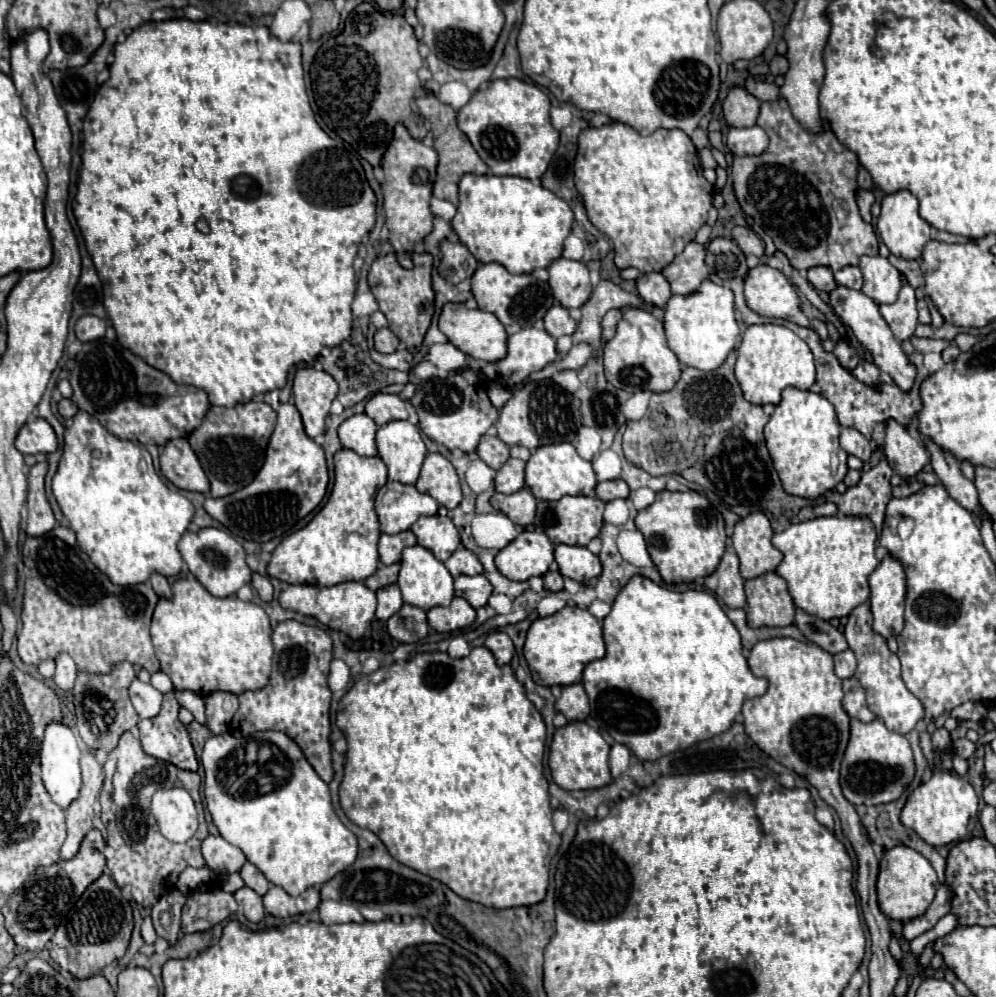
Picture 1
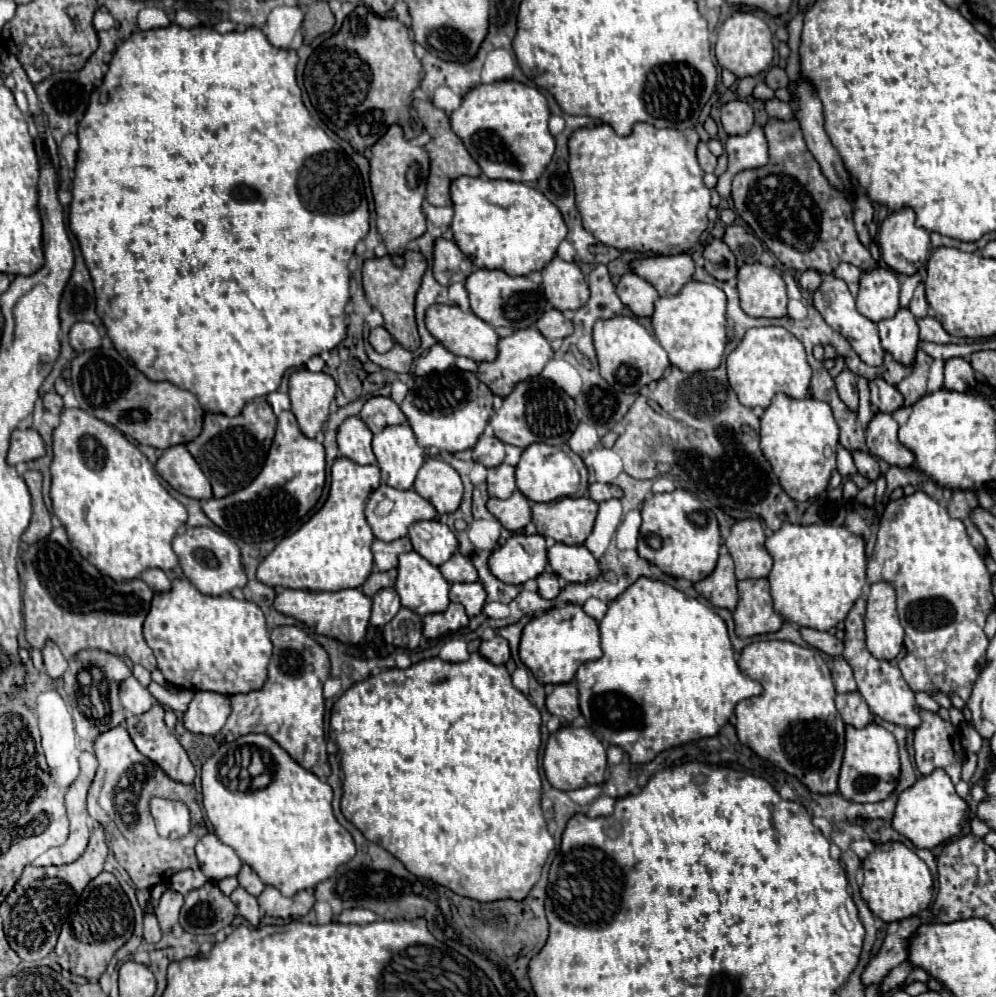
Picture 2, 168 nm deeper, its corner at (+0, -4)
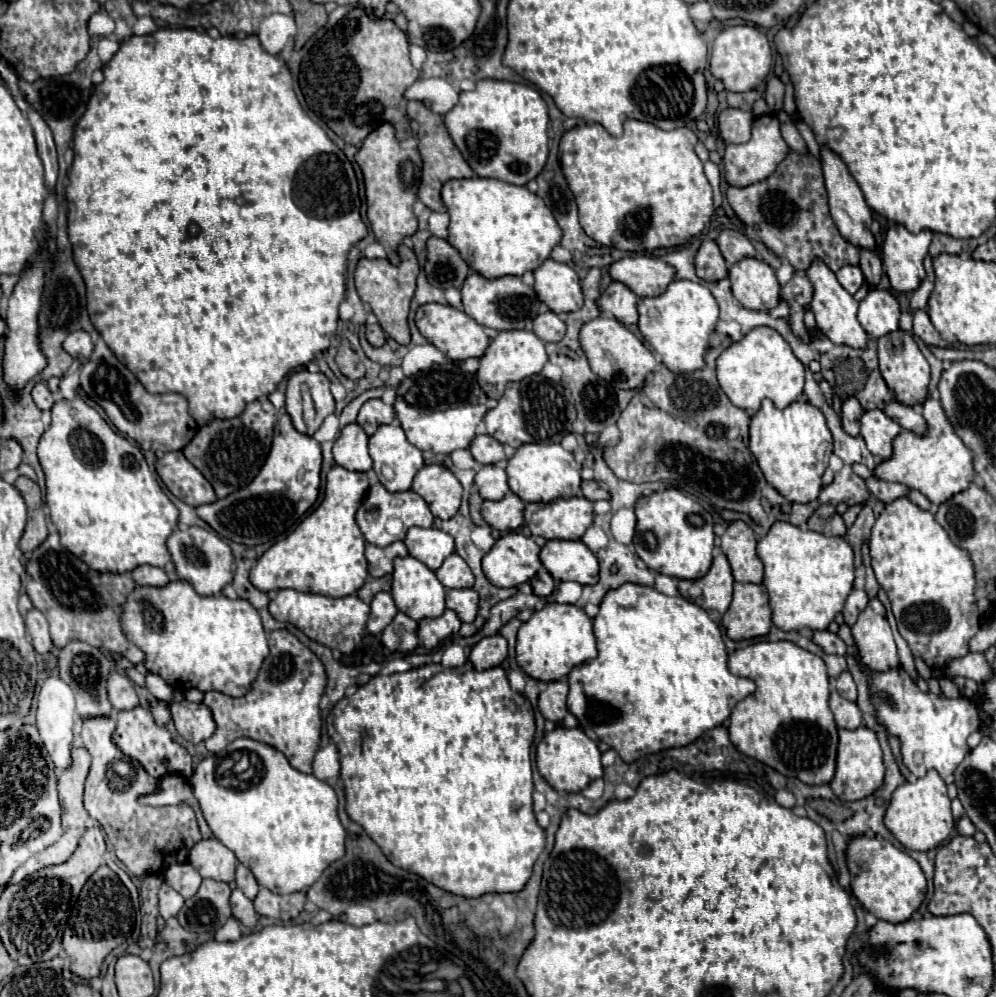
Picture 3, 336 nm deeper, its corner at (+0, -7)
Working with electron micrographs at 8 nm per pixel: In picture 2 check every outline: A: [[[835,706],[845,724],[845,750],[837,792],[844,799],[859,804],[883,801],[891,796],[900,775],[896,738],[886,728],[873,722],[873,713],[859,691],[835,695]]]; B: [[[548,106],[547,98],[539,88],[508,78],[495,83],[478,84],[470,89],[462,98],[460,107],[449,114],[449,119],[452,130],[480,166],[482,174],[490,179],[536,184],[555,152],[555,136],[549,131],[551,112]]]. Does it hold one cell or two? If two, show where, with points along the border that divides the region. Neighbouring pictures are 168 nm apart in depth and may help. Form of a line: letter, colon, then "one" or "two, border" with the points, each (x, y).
A: two, border (873, 722), (869, 722), (861, 728), (850, 724), (845, 726)
B: one

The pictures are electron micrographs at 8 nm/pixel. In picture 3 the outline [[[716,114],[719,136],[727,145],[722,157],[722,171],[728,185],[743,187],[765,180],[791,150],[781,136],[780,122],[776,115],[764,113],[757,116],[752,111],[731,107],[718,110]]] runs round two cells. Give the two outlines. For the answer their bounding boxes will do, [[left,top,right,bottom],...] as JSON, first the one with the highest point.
[[715,108,755,144],[722,113,791,186]]

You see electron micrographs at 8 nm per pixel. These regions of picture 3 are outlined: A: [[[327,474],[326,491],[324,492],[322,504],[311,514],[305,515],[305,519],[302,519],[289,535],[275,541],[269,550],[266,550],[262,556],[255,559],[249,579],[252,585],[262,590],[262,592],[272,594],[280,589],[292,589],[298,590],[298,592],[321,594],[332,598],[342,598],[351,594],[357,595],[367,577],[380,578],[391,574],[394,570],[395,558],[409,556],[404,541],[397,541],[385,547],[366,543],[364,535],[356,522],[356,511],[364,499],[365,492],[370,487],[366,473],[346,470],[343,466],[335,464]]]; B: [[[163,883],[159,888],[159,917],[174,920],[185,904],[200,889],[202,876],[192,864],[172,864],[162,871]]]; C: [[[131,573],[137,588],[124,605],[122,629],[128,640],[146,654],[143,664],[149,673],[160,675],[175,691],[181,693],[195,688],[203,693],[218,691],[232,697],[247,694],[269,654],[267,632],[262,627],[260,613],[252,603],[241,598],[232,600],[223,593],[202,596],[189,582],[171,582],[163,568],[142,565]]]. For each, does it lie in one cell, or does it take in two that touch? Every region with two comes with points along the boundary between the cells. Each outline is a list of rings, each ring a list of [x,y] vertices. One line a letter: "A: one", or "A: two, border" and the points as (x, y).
A: two, border (367, 543), (364, 548), (364, 555), (369, 575)
B: two, border (163, 883), (165, 882), (173, 887), (185, 898)
C: two, border (170, 582), (161, 587), (152, 585), (137, 586)

